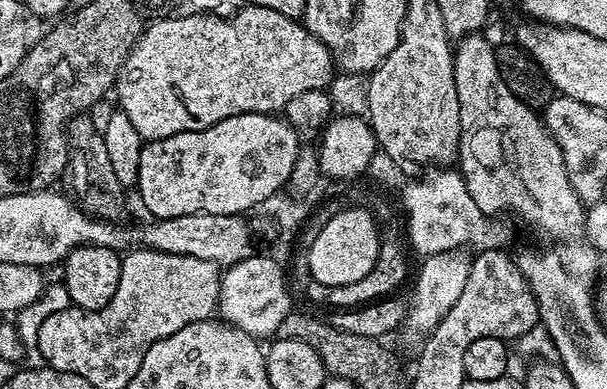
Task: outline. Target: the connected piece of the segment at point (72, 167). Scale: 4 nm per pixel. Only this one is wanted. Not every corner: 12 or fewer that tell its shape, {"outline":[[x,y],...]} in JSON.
{"outline":[[86,114],[66,124],[64,188],[89,217],[118,222],[124,188]]}

